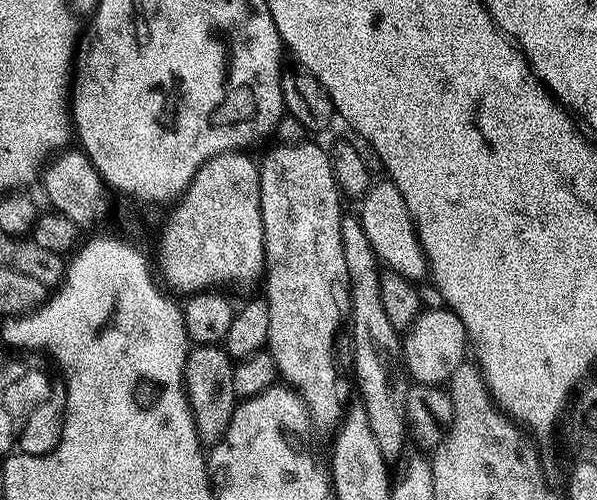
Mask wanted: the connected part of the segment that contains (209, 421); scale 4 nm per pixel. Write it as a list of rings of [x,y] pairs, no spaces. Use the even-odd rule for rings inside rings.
[[[198,345],[188,351],[184,368],[184,389],[188,392],[188,402],[198,435],[201,442],[208,447],[215,445],[222,439],[222,435],[226,435],[226,427],[230,427],[230,419],[238,404],[234,391],[233,364],[233,358],[220,345]]]

